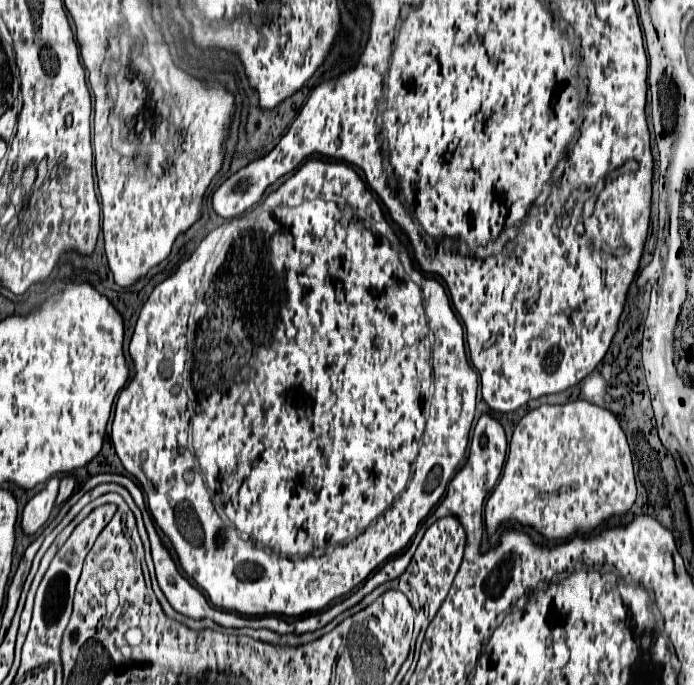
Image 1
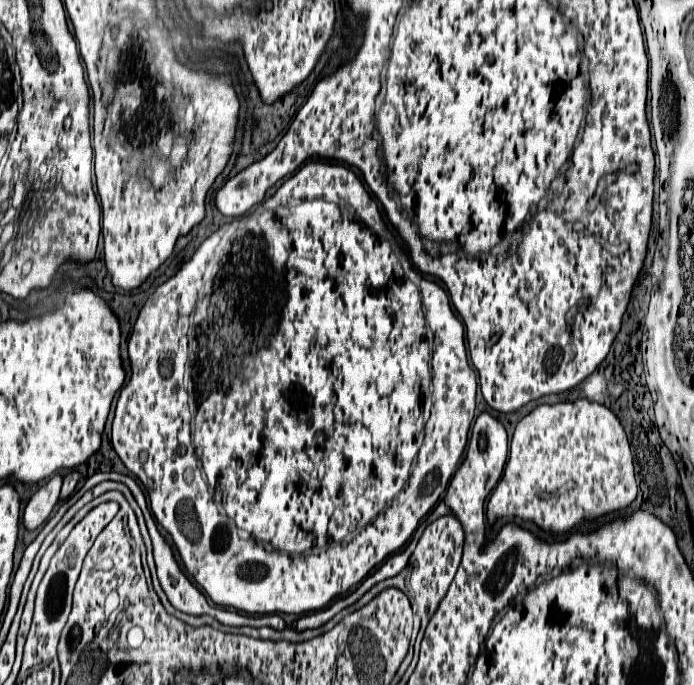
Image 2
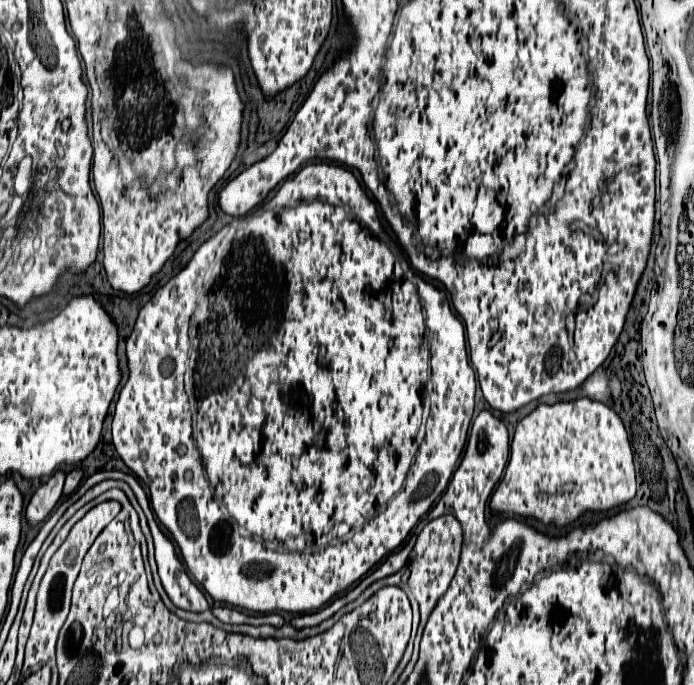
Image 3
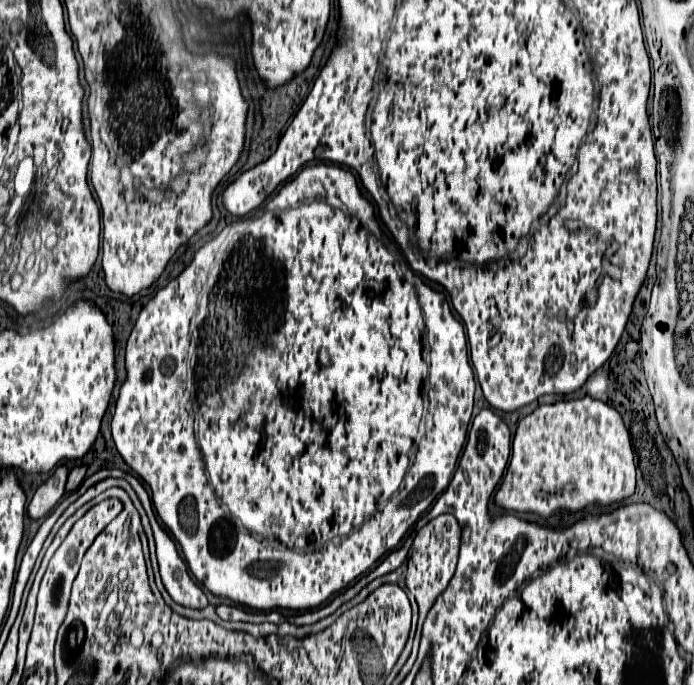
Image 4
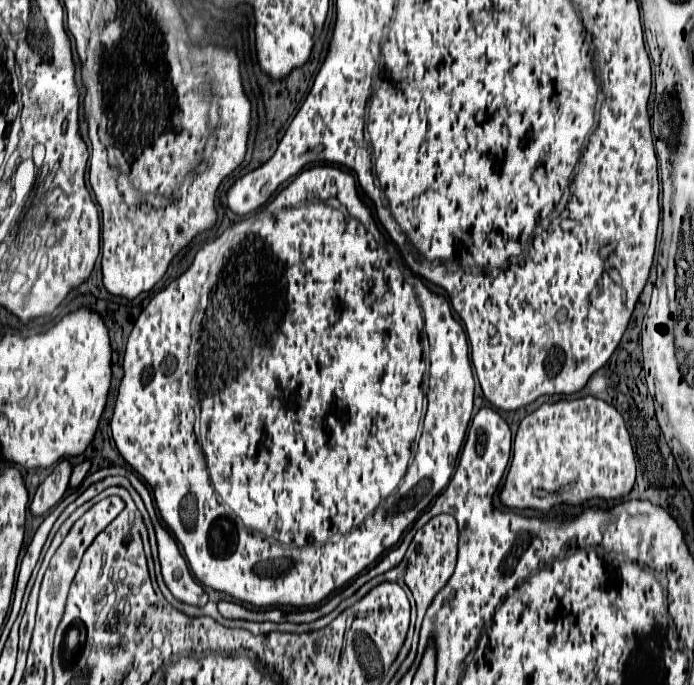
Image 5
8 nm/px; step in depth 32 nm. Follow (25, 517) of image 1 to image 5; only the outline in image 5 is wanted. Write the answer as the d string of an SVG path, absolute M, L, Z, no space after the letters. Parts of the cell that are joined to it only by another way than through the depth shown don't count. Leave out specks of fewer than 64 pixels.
M60 460L60 464L54 466L52 474L36 490L36 496L34 496L32 504L30 504L32 514L40 516L40 514L48 512L50 508L54 508L58 500L62 500L64 492L68 490L72 468L74 466L68 460Z

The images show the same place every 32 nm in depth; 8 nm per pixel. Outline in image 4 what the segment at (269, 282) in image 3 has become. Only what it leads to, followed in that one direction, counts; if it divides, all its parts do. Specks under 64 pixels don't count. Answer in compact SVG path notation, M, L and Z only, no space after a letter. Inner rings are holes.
M334 164L308 166L286 182L276 198L260 208L260 216L236 220L205 243L178 278L158 290L142 308L128 338L126 380L120 386L112 418L114 444L124 462L150 486L154 508L182 546L184 560L196 580L212 594L224 596L234 604L252 610L318 608L334 592L348 588L384 554L396 548L408 528L412 528L434 498L444 492L456 470L472 418L476 386L466 348L465 328L452 316L444 294L430 290L430 286L410 270L402 276L400 266L394 264L394 256L376 236L372 236L372 233L379 235L381 232L378 221L374 205L362 196L352 172ZM404 278L414 286L404 282ZM218 350L230 350L230 360L228 364L222 362L222 372L218 370ZM220 382L226 385L220 387ZM187 383L192 383L192 392L187 389ZM195 392L200 404L198 438L193 429ZM425 413L424 436L414 452L414 442Z

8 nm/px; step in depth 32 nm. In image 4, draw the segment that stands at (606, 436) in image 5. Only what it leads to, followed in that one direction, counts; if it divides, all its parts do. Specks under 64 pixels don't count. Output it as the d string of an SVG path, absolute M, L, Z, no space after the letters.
M584 396L580 400L560 400L556 404L542 404L524 420L520 420L514 442L512 460L502 486L496 492L496 504L512 512L536 512L542 518L558 514L560 510L582 510L590 504L610 504L634 494L636 464L628 430L622 416L602 400Z

